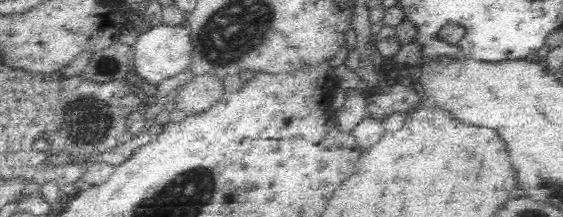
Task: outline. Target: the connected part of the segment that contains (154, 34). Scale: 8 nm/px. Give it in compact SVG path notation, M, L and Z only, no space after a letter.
M186 24L179 26L160 26L150 27L149 30L141 32L137 37L134 48L134 68L133 76L137 80L144 80L147 83L158 86L166 78L171 78L181 71L189 68L192 59L192 40L190 30Z

